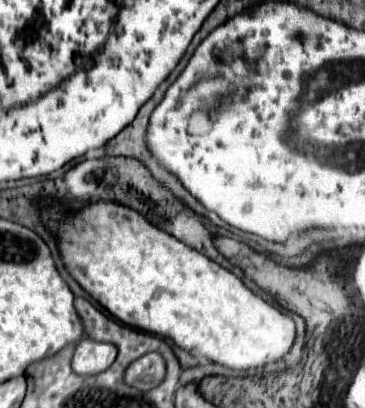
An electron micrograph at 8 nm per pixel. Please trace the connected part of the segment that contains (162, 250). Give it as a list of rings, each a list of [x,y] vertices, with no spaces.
[[[53,203],[53,209],[47,209],[43,219],[59,237],[63,261],[75,281],[125,325],[171,339],[173,345],[193,353],[197,359],[229,369],[267,369],[271,363],[283,361],[287,351],[291,351],[295,321],[287,313],[253,293],[225,267],[145,221],[137,211],[117,203],[95,203],[65,221],[63,211]]]

